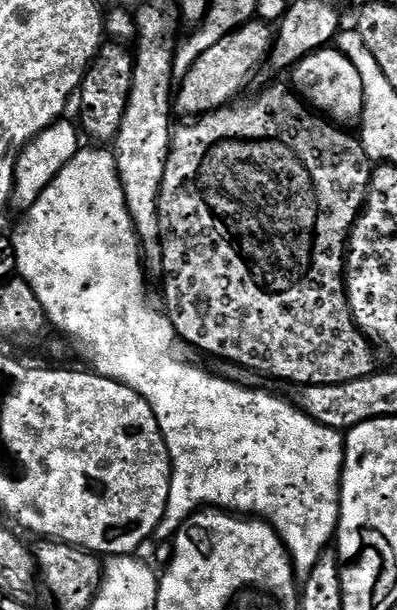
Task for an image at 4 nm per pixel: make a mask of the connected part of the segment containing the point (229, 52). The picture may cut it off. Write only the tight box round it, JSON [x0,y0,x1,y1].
[173,17,275,117]

